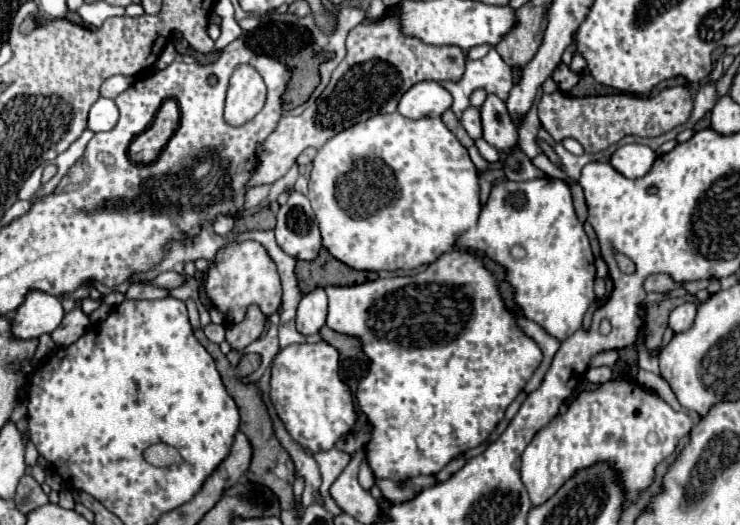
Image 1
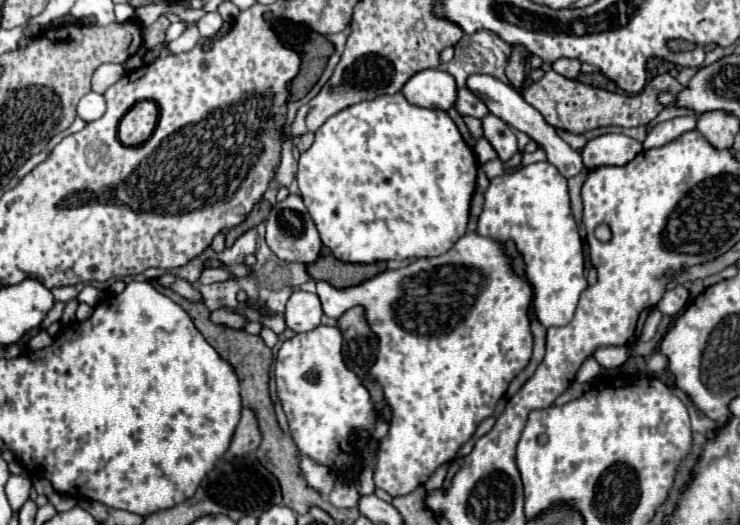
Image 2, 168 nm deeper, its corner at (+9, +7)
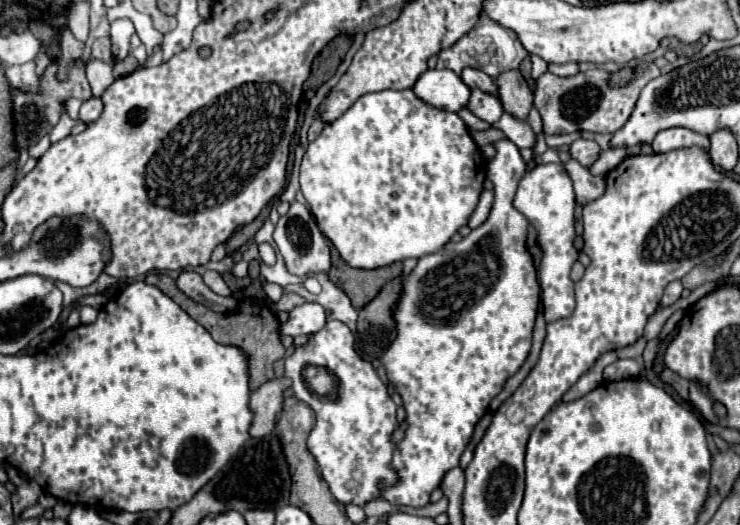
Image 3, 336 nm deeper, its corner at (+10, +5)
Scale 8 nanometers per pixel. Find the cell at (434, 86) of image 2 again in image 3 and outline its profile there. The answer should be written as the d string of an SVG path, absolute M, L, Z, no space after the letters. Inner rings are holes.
M428 70L414 84L414 94L434 108L458 112L466 106L470 88L452 70Z

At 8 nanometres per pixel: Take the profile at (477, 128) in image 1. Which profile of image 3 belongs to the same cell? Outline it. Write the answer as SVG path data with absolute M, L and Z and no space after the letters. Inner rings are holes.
M478 88L472 90L466 108L468 108L474 116L478 116L480 120L484 120L484 122L488 122L488 124L494 124L494 122L502 116L502 112L504 112L504 110L502 110L502 104L500 104L500 100L498 100L496 96L488 96L488 94L480 92Z

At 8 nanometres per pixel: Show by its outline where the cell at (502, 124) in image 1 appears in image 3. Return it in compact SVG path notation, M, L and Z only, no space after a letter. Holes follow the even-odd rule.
M508 138L494 142L496 156L488 164L486 176L494 184L494 206L488 220L474 228L464 240L448 242L440 252L422 256L416 268L404 276L400 300L392 308L396 322L396 338L382 356L382 364L388 380L402 398L406 410L408 428L404 438L396 444L392 456L392 470L398 482L388 486L380 484L380 494L394 506L420 508L428 504L428 496L438 488L444 472L458 466L460 454L464 452L474 426L486 414L490 400L500 394L506 380L514 376L524 364L532 346L532 328L538 314L540 286L536 268L526 250L528 222L512 206L512 196L520 176L526 172L526 164Z

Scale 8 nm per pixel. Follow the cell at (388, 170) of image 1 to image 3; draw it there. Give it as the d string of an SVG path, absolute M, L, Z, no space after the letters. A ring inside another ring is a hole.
M410 88L408 90L382 90L382 92L360 96L360 100L356 100L356 104L352 104L352 108L348 108L338 120L324 126L320 136L308 146L302 158L302 166L300 166L300 188L310 206L312 216L316 218L318 228L334 244L334 248L340 252L344 262L352 268L380 268L380 266L388 266L392 262L400 262L406 258L422 258L426 254L440 252L444 244L448 244L450 238L462 226L468 224L468 218L478 204L484 178L486 174L484 174L482 154L478 146L474 144L474 140L470 138L468 128L462 122L462 118L456 112L448 112L448 110L440 110L440 108L432 108L424 104L420 98L416 98L416 94Z

